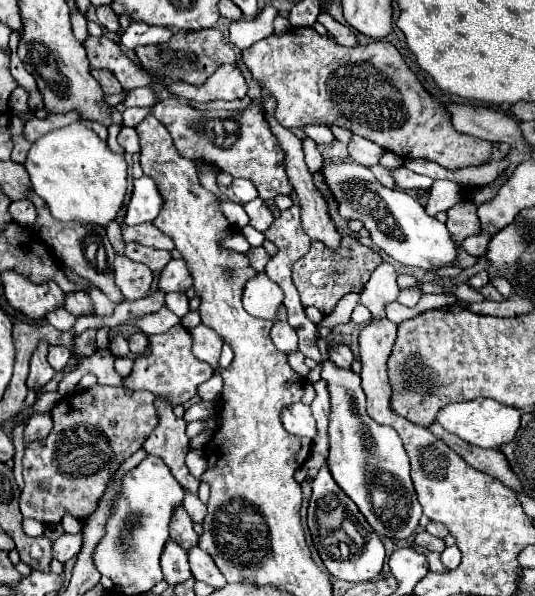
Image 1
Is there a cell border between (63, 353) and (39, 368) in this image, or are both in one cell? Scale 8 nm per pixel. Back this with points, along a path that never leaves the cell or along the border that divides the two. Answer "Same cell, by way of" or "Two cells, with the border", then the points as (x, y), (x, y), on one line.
Two cells, with the border (51, 345), (48, 348), (47, 361), (50, 363), (50, 366), (52, 366), (52, 368), (56, 370), (57, 373)

